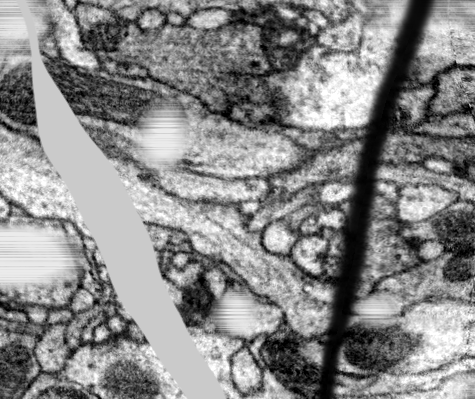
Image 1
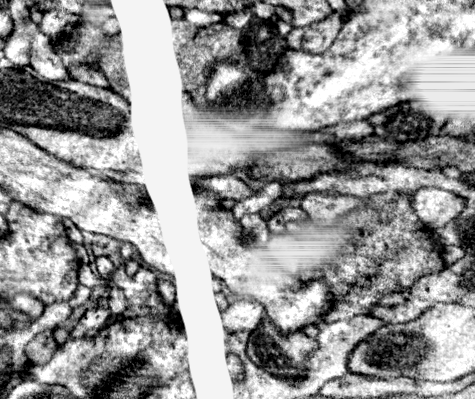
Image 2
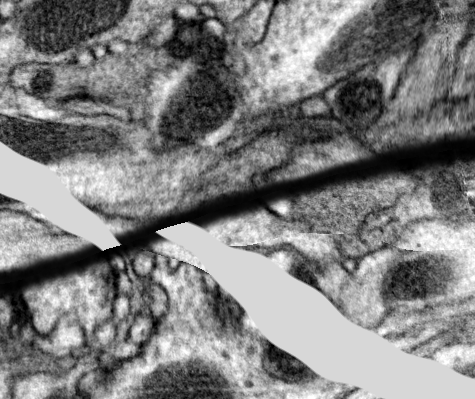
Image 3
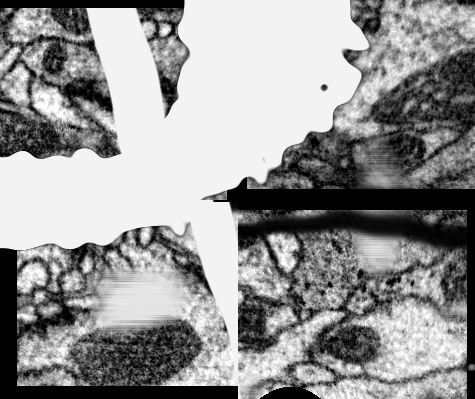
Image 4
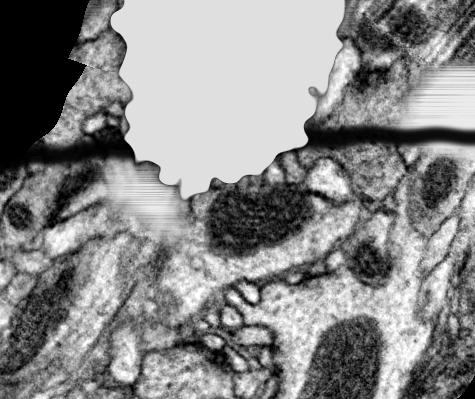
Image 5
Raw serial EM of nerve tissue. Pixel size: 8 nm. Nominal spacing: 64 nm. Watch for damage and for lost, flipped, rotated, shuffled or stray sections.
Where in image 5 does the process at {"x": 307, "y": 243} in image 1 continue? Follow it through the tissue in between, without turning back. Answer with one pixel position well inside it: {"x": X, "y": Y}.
{"x": 330, "y": 177}

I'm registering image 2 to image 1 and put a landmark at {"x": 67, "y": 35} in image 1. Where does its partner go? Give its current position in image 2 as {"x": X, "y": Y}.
{"x": 35, "y": 40}

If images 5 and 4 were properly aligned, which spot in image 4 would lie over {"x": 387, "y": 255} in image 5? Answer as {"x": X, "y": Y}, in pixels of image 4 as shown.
{"x": 263, "y": 334}

